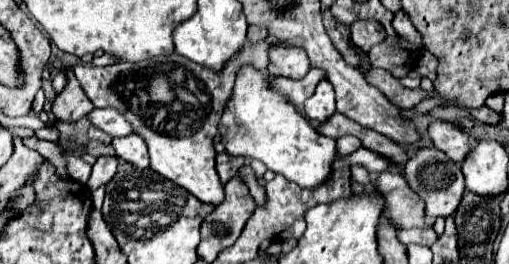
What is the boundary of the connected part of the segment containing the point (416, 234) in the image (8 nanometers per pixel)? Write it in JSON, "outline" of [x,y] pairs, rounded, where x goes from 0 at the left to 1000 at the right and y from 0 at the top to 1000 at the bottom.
{"outline":[[[809,864],[809,871],[782,871],[782,909],[802,932],[802,924],[829,924],[829,932],[849,932],[861,909],[861,886],[853,864]]]}

